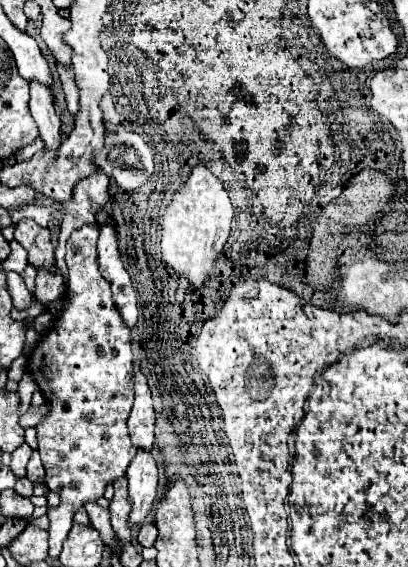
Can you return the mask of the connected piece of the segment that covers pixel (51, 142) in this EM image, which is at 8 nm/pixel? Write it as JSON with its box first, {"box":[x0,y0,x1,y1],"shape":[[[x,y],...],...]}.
{"box":[29,82,61,152],"shape":[[[31,82],[29,110],[39,128],[45,150],[57,152],[61,146],[61,120],[53,108],[53,94],[47,88],[39,86],[39,82]]]}

